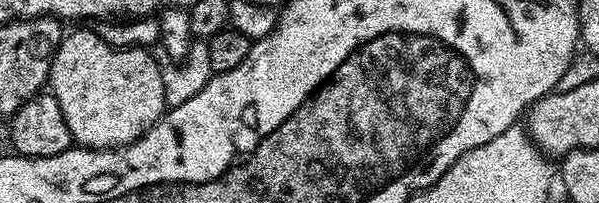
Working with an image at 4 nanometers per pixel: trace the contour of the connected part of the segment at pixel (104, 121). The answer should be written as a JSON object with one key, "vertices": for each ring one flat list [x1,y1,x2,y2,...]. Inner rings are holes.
{"vertices":[[95,30,71,31,65,34,64,40,60,42,60,48,54,53,52,58,52,68,48,74,48,87,50,94,58,101,62,109,62,117,66,117,66,129,70,129,73,144,82,147,91,147,94,151,111,151,117,147,129,147,134,141,138,141,152,126,164,116,166,104,164,102,164,86,162,85,162,73,158,59,152,56,151,50,142,47,112,47,102,37,98,37]]}

